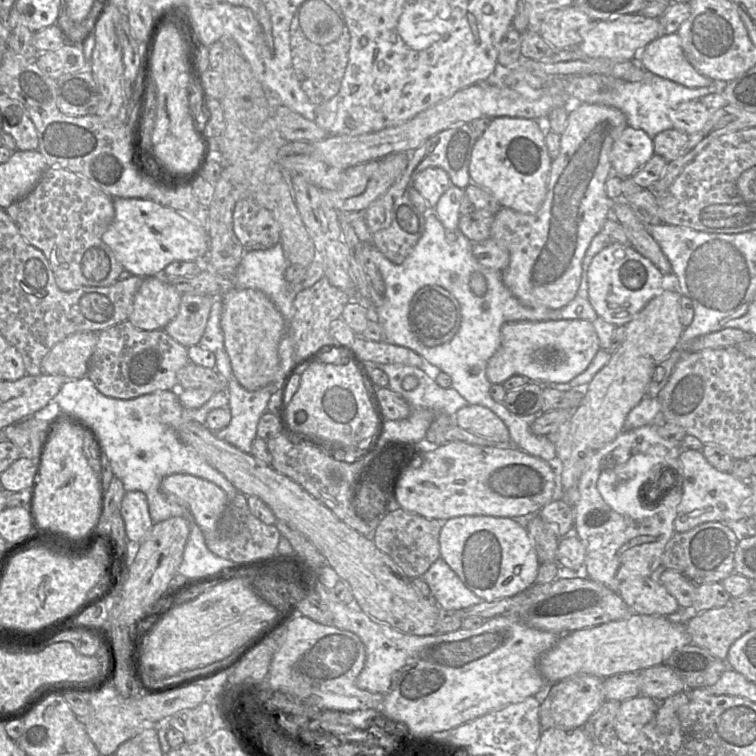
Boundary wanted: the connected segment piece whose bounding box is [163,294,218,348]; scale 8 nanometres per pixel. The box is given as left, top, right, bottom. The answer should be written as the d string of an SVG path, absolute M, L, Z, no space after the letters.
M181 294L179 310L163 330L186 348L197 345L215 297L218 296Z

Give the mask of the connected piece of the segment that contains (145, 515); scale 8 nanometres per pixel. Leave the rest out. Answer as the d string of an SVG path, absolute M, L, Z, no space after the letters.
M127 491L120 504L127 539L141 542L153 526L147 498L141 491Z

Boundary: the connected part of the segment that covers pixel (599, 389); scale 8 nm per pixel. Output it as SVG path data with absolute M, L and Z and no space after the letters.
M661 290L625 325L624 341L584 388L580 405L555 433L556 456L561 464L564 492L561 500L572 507L579 499L578 481L591 458L623 431L627 415L646 397L654 368L680 345L684 330L680 321L680 299L678 291Z

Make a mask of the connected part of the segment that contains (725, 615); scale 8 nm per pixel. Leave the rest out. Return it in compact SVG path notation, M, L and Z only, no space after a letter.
M727 605L697 614L686 623L691 644L705 648L717 658L725 661L730 646L751 629L749 623L750 615L748 613L738 612Z

